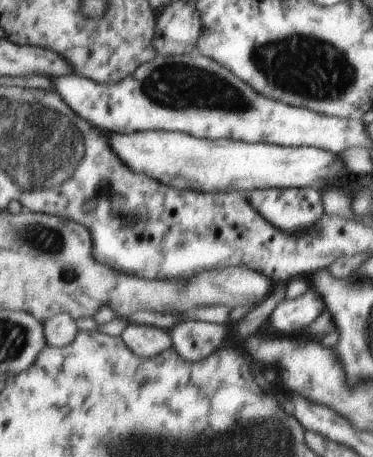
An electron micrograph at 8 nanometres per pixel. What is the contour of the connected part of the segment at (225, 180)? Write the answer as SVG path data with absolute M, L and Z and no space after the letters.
M146 131L146 132L135 132L131 134L121 134L121 133L111 133L106 132L107 138L111 138L111 142L115 142L115 150L119 150L119 154L123 154L123 162L129 162L131 164L131 170L135 174L147 174L149 178L165 184L165 186L170 186L171 188L177 190L192 190L192 191L203 191L204 193L229 193L233 191L241 192L251 192L255 189L269 189L269 188L291 188L291 187L314 187L317 188L321 180L337 180L340 181L340 185L343 185L342 179L348 176L349 170L345 166L345 162L339 158L338 154L333 154L333 152L327 152L327 150L321 150L320 148L313 148L308 146L300 147L286 147L279 146L278 144L267 144L267 143L246 143L246 142L235 142L231 139L203 139L191 136L191 134L185 134L181 131Z

